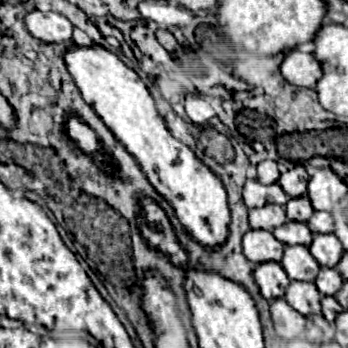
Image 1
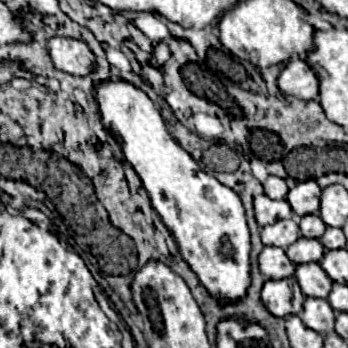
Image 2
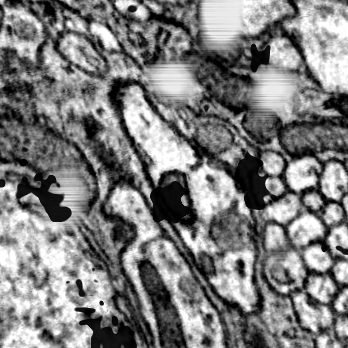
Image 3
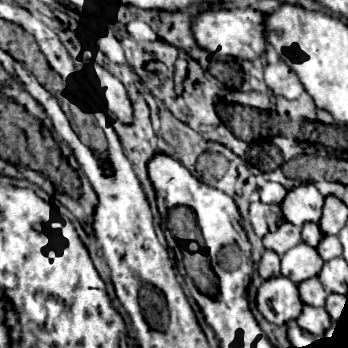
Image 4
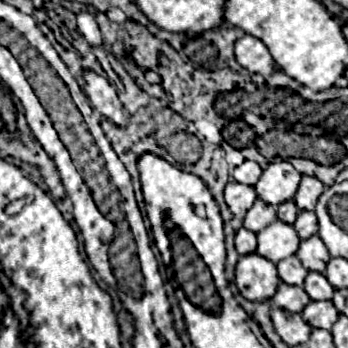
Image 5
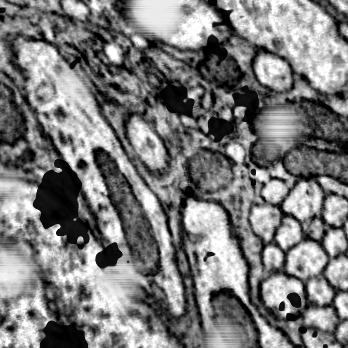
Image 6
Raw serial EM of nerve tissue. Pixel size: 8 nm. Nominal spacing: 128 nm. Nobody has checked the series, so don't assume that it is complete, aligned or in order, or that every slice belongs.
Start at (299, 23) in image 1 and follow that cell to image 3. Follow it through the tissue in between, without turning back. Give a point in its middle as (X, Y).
(246, 8)

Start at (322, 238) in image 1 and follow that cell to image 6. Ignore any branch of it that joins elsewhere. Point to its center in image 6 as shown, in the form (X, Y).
(341, 273)

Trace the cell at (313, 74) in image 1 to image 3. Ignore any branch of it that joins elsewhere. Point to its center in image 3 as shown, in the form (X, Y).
(279, 49)

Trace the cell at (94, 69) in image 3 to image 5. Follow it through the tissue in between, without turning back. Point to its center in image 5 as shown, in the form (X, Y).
(105, 100)

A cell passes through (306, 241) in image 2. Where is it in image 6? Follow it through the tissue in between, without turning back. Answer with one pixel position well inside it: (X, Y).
(309, 259)

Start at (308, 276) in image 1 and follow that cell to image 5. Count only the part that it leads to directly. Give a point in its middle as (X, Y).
(293, 273)

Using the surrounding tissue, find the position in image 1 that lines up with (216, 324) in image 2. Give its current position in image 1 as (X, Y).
(201, 307)

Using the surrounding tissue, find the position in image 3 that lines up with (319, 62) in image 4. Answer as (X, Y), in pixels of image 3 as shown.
(309, 31)

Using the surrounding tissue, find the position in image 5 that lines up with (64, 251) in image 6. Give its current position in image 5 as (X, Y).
(35, 228)

